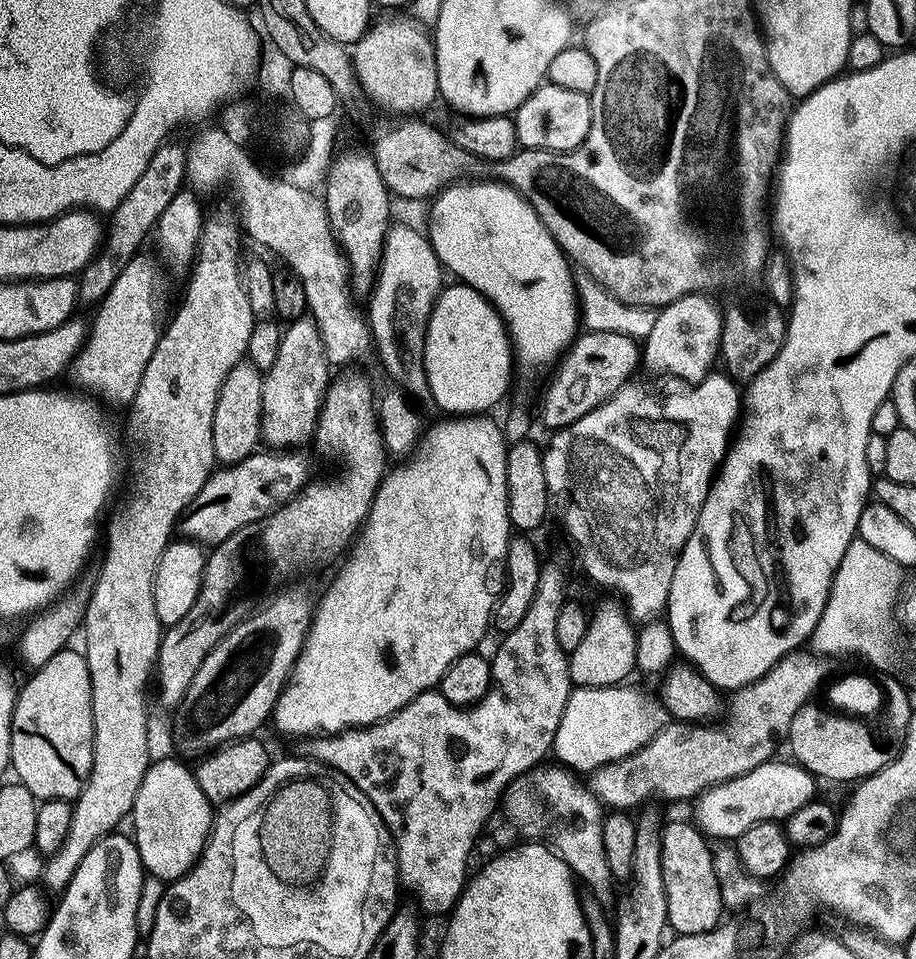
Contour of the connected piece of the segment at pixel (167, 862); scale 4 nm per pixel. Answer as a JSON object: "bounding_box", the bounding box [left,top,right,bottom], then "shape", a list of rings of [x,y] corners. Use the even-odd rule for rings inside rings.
{"bounding_box":[130,760,213,882],"shape":[[[176,760],[149,763],[130,813],[131,831],[145,873],[163,882],[182,878],[204,853],[213,819],[213,805],[209,804],[206,794],[202,794],[191,767]]]}

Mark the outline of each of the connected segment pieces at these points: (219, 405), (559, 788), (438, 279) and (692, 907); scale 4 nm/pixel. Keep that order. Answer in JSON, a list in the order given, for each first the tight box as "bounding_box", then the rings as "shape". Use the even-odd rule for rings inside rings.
[{"bounding_box":[214,362,263,465],"shape":[[[241,362],[226,374],[222,390],[218,390],[218,402],[214,406],[214,454],[221,465],[238,464],[250,458],[261,447],[263,430],[262,372],[252,363]]]},{"bounding_box":[502,764,612,894],"shape":[[[553,764],[548,768],[538,766],[521,776],[516,777],[505,788],[502,797],[502,812],[506,814],[507,820],[516,828],[520,828],[523,839],[530,842],[547,845],[559,857],[566,862],[575,877],[583,880],[589,889],[600,894],[612,880],[609,863],[605,860],[605,844],[602,842],[604,833],[603,817],[604,808],[600,801],[587,787],[583,786],[574,778],[576,777],[567,767]]]},{"bounding_box":[366,223,446,401],"shape":[[[396,223],[389,227],[380,270],[367,297],[366,319],[368,327],[372,329],[375,351],[380,351],[380,360],[396,383],[393,385],[413,401],[427,401],[432,394],[426,378],[424,343],[432,307],[436,305],[436,298],[446,284],[444,276],[445,269],[421,229],[419,232],[408,224]]]},{"bounding_box":[661,819,726,936],"shape":[[[670,819],[663,825],[661,834],[661,870],[665,883],[667,927],[676,936],[689,936],[712,932],[721,923],[720,915],[726,912],[720,893],[718,874],[714,870],[713,845],[694,823]]]}]

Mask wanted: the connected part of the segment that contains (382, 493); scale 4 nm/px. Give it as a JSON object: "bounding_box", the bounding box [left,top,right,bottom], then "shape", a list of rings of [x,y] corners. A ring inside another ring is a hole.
{"bounding_box":[270,414,510,738],"shape":[[[469,414],[455,418],[440,418],[432,429],[423,435],[422,446],[403,461],[401,468],[387,473],[380,482],[376,497],[372,499],[372,508],[351,545],[352,553],[348,561],[340,568],[340,573],[332,580],[332,585],[324,592],[320,604],[315,605],[312,614],[312,625],[304,639],[302,650],[294,662],[288,683],[280,691],[276,708],[270,717],[271,723],[284,736],[315,738],[321,734],[347,732],[349,728],[362,728],[366,724],[377,724],[386,720],[402,706],[406,706],[418,694],[435,689],[446,670],[458,658],[468,652],[477,651],[481,646],[480,639],[487,634],[494,620],[494,609],[498,597],[503,593],[506,583],[504,563],[508,557],[510,525],[508,523],[508,495],[506,494],[506,458],[508,444],[499,423],[495,424],[484,414]]]}

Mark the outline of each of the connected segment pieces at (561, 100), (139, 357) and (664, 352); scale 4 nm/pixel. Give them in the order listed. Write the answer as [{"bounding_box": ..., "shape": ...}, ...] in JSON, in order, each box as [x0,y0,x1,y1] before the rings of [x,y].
[{"bounding_box":[514,82,592,152],"shape":[[[547,82],[536,88],[514,113],[517,143],[521,147],[552,152],[577,148],[589,133],[591,121],[592,104],[587,93]]]},{"bounding_box":[70,255,164,405],"shape":[[[144,255],[133,256],[100,301],[82,350],[72,359],[70,369],[70,377],[80,387],[77,389],[88,394],[104,392],[105,398],[116,404],[127,405],[135,398],[138,382],[146,374],[146,362],[150,362],[162,335],[160,299],[164,296],[164,274]]]},{"bounding_box":[642,292,724,386],"shape":[[[691,292],[659,309],[654,327],[642,342],[642,360],[652,372],[677,376],[691,386],[706,379],[713,371],[712,363],[720,356],[720,339],[724,329],[724,312],[711,295]]]}]

